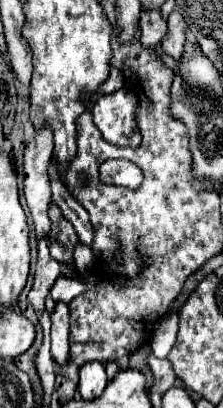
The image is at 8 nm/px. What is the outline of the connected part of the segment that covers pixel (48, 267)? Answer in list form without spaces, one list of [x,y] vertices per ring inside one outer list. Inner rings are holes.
[[[41,240],[39,242],[39,260],[37,260],[37,266],[35,266],[35,280],[33,280],[33,288],[27,296],[27,300],[35,308],[37,316],[43,316],[45,298],[49,296],[49,290],[55,284],[55,280],[61,276],[61,270],[63,268],[59,266],[59,262],[55,262],[49,256],[49,242]]]

